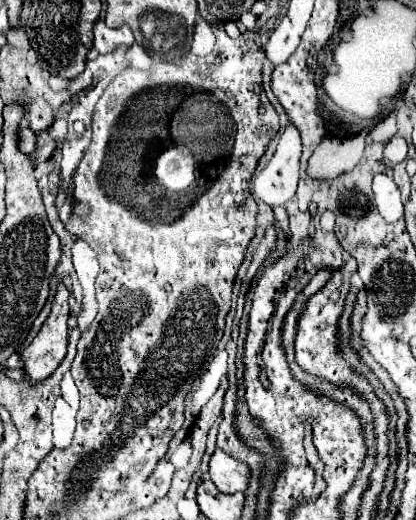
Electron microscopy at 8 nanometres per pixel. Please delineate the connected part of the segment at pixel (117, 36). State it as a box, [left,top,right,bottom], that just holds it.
[94,21,134,55]

